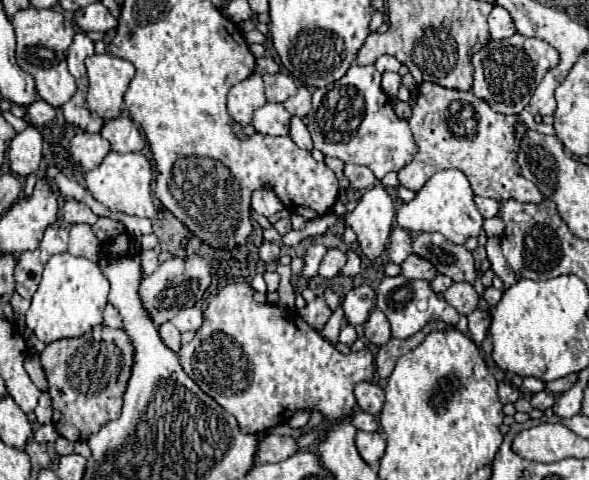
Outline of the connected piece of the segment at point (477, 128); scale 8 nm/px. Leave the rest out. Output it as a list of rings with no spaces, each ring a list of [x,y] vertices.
[[[421,83],[417,103],[411,109],[411,131],[419,145],[413,163],[399,171],[399,181],[411,191],[423,189],[425,181],[441,169],[459,169],[467,175],[471,189],[479,197],[493,197],[499,203],[515,199],[519,203],[541,203],[541,191],[521,177],[521,167],[515,173],[515,125],[519,115],[495,113],[485,101],[471,91],[445,89],[435,83]]]

